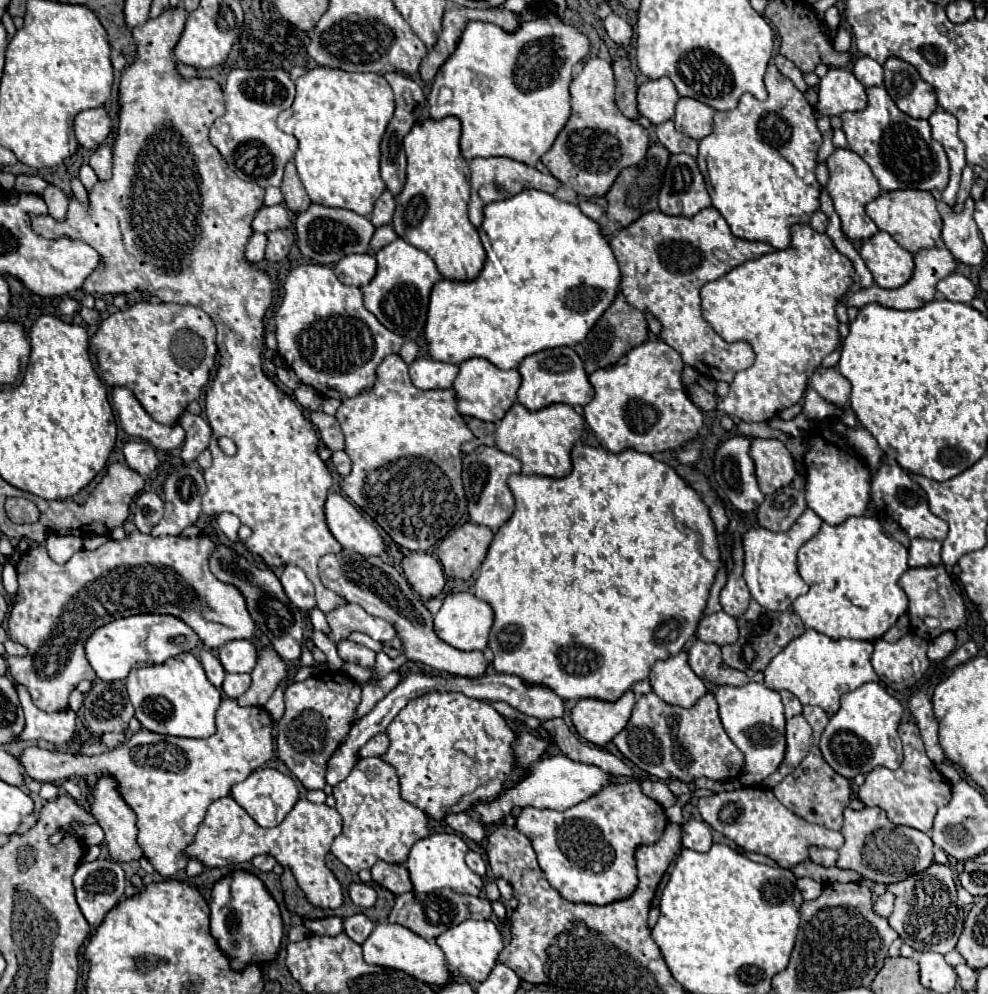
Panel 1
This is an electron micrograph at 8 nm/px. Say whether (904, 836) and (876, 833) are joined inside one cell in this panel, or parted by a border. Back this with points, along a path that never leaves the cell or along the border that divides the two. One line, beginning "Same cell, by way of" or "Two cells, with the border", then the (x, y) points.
Same cell, by way of (890, 837)

